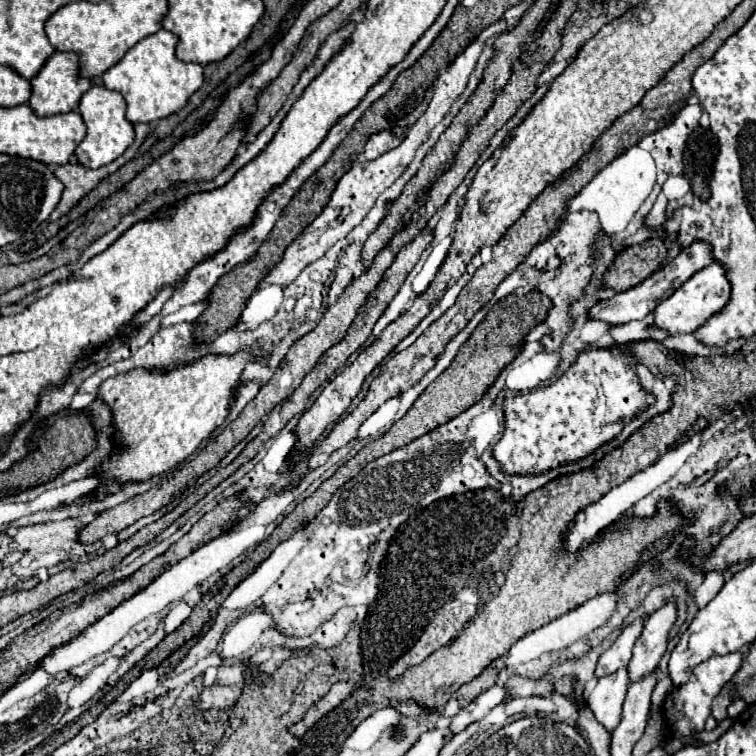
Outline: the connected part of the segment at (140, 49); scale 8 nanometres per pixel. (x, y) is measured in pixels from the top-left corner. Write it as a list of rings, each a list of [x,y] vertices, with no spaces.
[[[159,30],[141,42],[137,42],[115,66],[111,66],[103,76],[103,84],[111,90],[123,94],[127,102],[127,120],[137,122],[153,122],[167,118],[179,112],[189,96],[203,86],[203,66],[201,64],[187,64],[177,60],[175,46],[179,38],[169,30]]]

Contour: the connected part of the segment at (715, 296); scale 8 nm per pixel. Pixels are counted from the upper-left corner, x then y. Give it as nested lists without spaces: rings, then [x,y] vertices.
[[[713,262],[711,266],[693,274],[679,290],[675,290],[665,302],[661,302],[653,312],[653,326],[665,330],[669,336],[693,332],[703,326],[711,316],[719,314],[731,298],[731,282],[727,280],[725,266]]]

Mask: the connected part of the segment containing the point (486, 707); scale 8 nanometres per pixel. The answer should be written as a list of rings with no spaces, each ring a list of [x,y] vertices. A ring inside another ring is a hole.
[[[495,684],[495,686],[489,688],[487,692],[479,694],[479,696],[477,696],[469,706],[461,708],[461,712],[459,712],[457,716],[451,718],[449,734],[455,736],[455,734],[463,732],[469,724],[483,720],[483,718],[485,718],[485,716],[487,716],[487,714],[489,714],[497,704],[503,702],[505,696],[507,696],[507,690],[505,690],[503,686],[499,686],[499,684]]]

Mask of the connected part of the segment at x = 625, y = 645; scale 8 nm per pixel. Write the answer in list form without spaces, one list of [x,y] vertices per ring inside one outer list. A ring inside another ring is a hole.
[[[641,618],[641,620],[633,622],[631,626],[627,626],[627,628],[621,632],[621,636],[615,640],[615,644],[601,654],[601,658],[599,658],[599,662],[597,662],[597,668],[595,668],[595,676],[597,676],[597,678],[603,678],[603,676],[607,676],[607,674],[613,674],[615,670],[625,668],[625,666],[629,664],[633,644],[635,644],[635,640],[637,640],[639,634],[641,634],[643,624],[645,624],[645,620]]]

